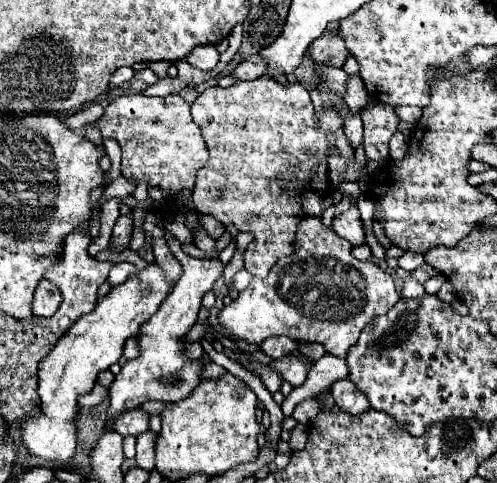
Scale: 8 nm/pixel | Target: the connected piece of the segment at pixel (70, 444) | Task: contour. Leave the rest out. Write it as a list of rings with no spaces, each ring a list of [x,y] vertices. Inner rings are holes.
[[[153,262],[131,276],[131,280],[125,280],[119,288],[111,288],[107,296],[101,296],[95,308],[89,314],[83,314],[65,332],[65,336],[61,336],[39,368],[39,410],[43,412],[27,418],[21,424],[23,444],[31,454],[59,462],[67,462],[73,456],[77,444],[77,396],[89,392],[97,380],[97,374],[121,358],[125,340],[139,334],[141,324],[159,310],[173,284],[175,282],[165,276],[165,270]]]

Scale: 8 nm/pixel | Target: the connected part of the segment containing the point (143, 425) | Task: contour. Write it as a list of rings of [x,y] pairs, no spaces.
[[[137,408],[121,412],[113,420],[113,430],[119,432],[121,436],[127,436],[127,434],[137,436],[141,432],[147,432],[149,430],[149,414],[143,410],[137,410]]]

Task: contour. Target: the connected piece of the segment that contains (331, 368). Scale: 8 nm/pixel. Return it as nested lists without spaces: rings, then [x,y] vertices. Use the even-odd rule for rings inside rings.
[[[325,354],[321,360],[317,360],[313,364],[313,368],[309,372],[309,378],[305,380],[305,383],[298,388],[294,388],[289,397],[281,404],[283,416],[289,418],[299,402],[309,398],[309,396],[317,396],[317,394],[325,392],[327,386],[337,382],[339,378],[347,378],[345,360],[341,360],[337,356],[331,356],[331,354]]]

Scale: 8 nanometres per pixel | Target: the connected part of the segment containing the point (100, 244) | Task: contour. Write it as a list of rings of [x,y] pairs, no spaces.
[[[112,198],[102,205],[99,238],[95,242],[91,242],[91,246],[89,246],[89,254],[91,256],[97,256],[101,250],[107,248],[111,232],[113,232],[113,224],[115,224],[120,215],[119,208],[121,204],[122,202],[119,198]]]

